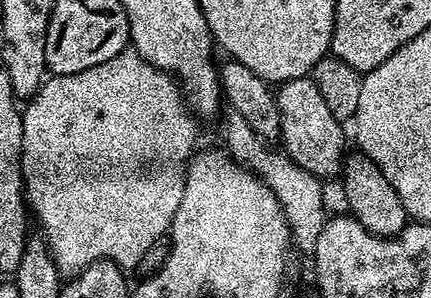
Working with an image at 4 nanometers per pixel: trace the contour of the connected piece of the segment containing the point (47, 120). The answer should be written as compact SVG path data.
M128 48L117 56L113 56L113 60L105 60L105 64L97 64L97 68L85 68L85 72L48 77L39 87L39 91L22 107L21 113L23 116L23 160L21 165L25 183L25 198L29 203L30 213L34 217L36 214L40 224L43 225L42 237L47 243L48 250L51 251L60 275L80 274L89 264L104 260L116 262L123 267L124 271L131 272L131 269L154 248L155 241L162 234L164 237L170 231L171 222L175 219L175 213L181 204L185 167L196 149L196 119L185 101L185 95L178 81L167 71L158 70L153 64L149 64L135 49Z

